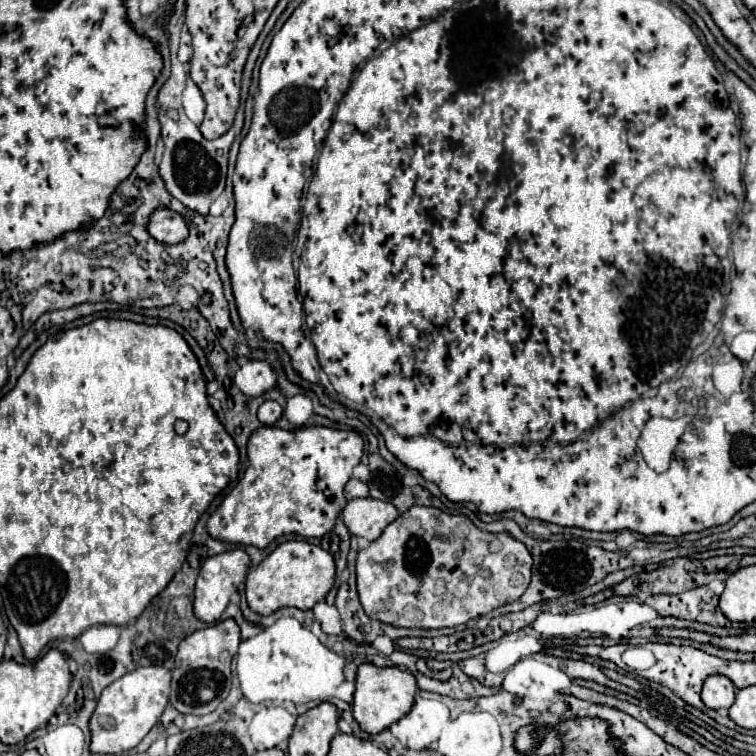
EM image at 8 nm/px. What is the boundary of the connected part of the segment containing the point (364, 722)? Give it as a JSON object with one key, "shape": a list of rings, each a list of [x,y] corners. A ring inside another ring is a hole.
{"shape":[[[360,664],[356,674],[356,692],[354,692],[354,720],[368,734],[378,734],[380,730],[390,728],[412,708],[416,696],[416,678],[408,670],[400,670],[398,666],[378,668],[374,664]]]}

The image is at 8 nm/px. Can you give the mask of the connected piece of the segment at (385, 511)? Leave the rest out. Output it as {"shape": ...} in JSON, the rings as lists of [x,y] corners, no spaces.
{"shape":[[[354,498],[342,510],[342,520],[350,534],[366,540],[376,540],[390,522],[398,518],[398,510],[390,502],[374,498]]]}

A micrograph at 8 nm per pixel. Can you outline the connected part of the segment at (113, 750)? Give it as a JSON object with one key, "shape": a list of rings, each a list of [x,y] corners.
{"shape":[[[162,666],[136,668],[116,682],[108,684],[98,698],[90,716],[90,746],[92,754],[120,754],[132,750],[160,720],[170,694],[170,672]]]}

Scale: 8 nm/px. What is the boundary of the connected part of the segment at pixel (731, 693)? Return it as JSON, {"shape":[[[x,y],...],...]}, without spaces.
{"shape":[[[710,676],[704,682],[702,688],[702,702],[706,708],[718,710],[718,708],[730,708],[736,696],[736,686],[724,678],[724,676]]]}

